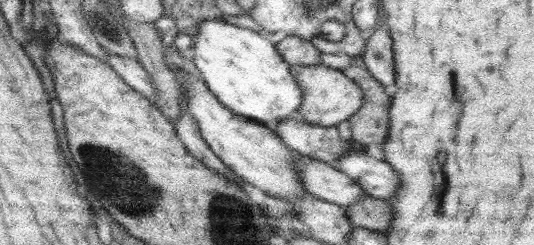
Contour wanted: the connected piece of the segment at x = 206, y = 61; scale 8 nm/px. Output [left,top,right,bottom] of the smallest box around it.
[190,19,301,130]

